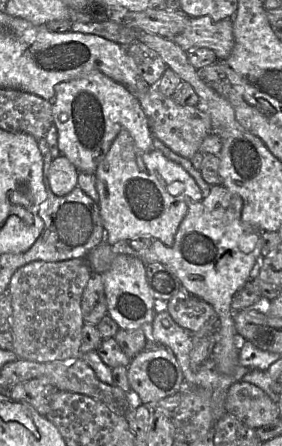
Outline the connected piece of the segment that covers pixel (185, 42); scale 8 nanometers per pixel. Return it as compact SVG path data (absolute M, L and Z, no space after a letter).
M208 16L190 19L188 26L172 39L178 46L186 52L195 48L208 48L218 60L230 56L235 45L232 19L215 21Z

